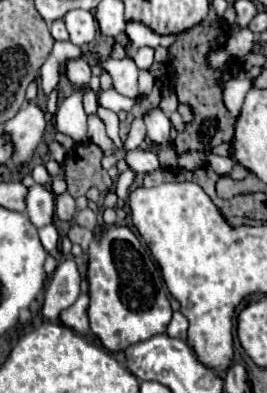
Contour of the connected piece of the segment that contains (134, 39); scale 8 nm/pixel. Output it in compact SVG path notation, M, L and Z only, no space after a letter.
M128 21L124 33L128 37L128 43L130 43L132 51L140 49L142 45L150 45L150 47L162 45L162 47L168 47L170 43L174 43L174 35L159 35L152 29L148 29L144 23L138 23L138 21Z

